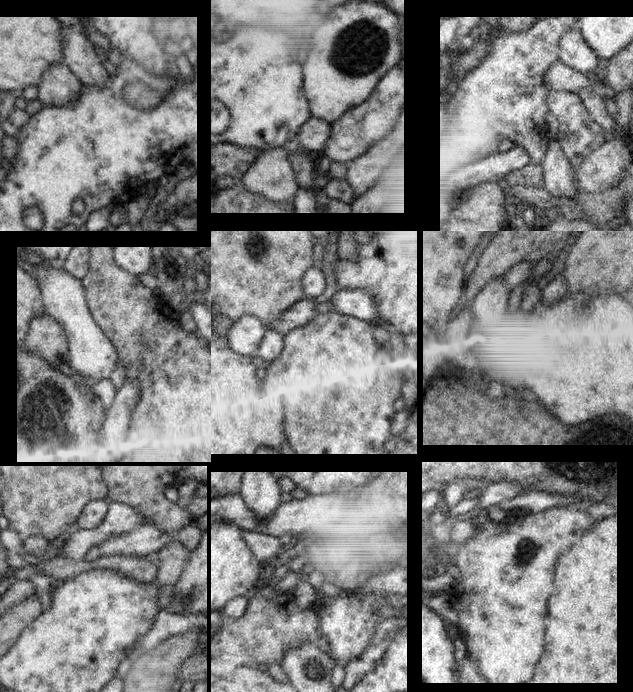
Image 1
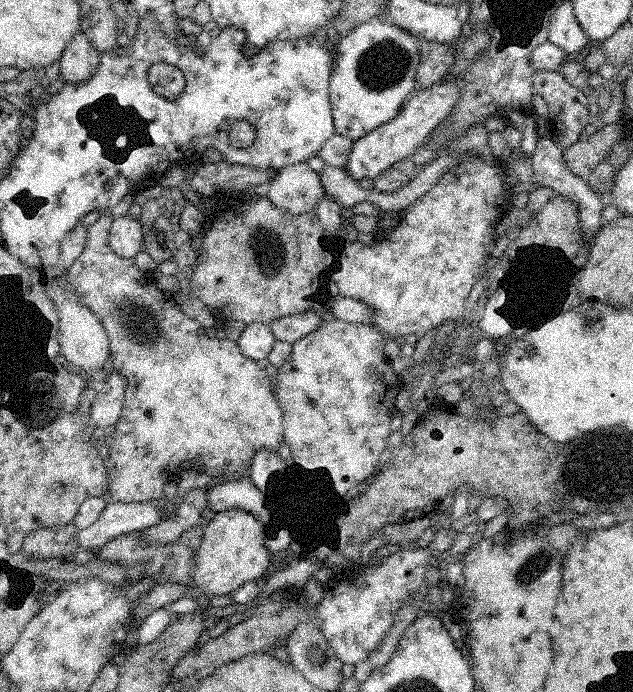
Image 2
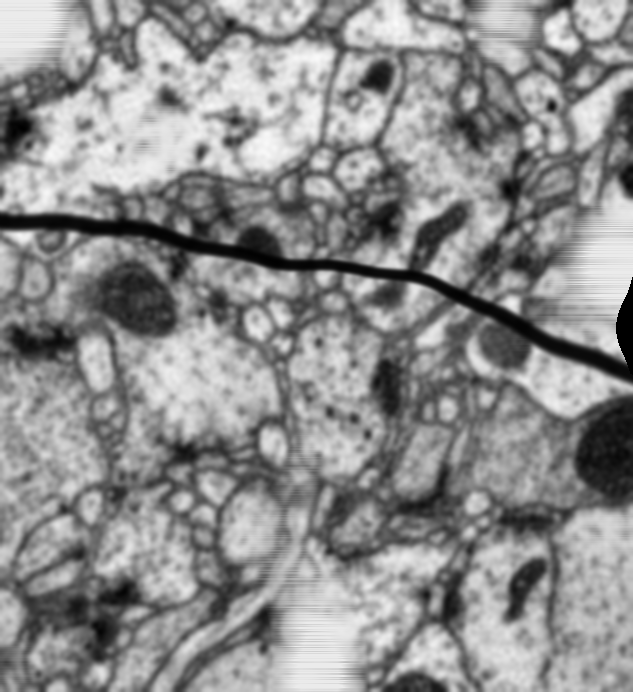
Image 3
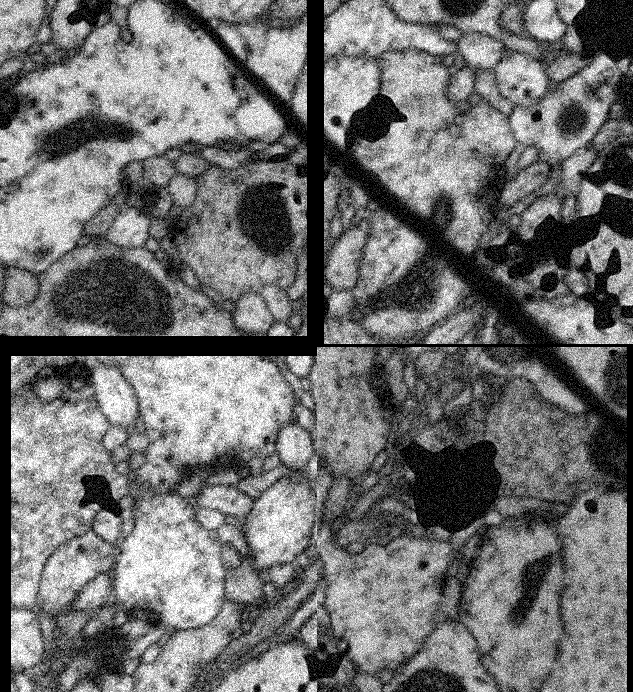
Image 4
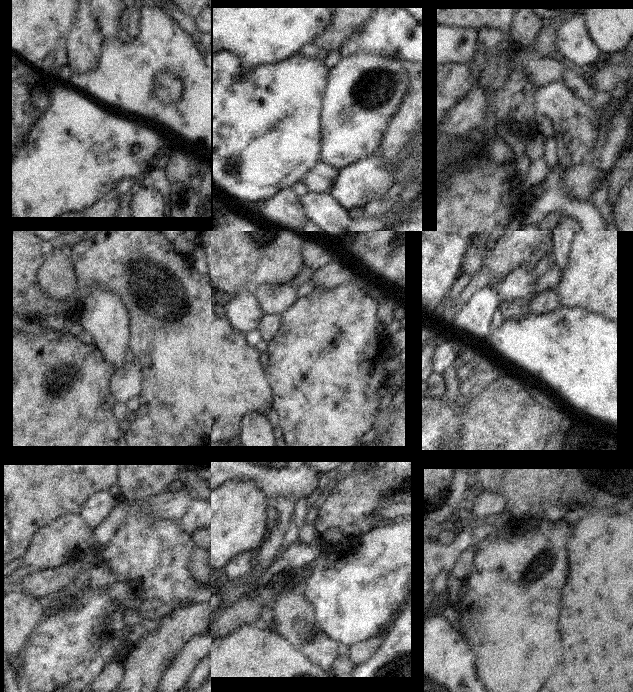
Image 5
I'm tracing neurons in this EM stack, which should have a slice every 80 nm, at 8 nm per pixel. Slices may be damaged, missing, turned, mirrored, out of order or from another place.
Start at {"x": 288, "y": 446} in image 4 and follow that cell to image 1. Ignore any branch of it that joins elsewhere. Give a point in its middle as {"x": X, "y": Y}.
{"x": 260, "y": 489}

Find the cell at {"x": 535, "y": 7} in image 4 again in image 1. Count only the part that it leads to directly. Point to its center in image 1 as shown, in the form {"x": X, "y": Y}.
{"x": 576, "y": 52}

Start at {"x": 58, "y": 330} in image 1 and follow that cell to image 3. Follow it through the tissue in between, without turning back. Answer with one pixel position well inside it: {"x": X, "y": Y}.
{"x": 37, "y": 280}

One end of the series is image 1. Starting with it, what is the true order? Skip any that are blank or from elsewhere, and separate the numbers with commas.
1, 2, 5, 3, 4

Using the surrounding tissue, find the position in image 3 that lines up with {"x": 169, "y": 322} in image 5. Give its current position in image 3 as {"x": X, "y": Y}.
{"x": 153, "y": 337}

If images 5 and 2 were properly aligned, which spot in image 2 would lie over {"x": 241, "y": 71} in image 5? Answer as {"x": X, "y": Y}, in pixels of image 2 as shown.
{"x": 251, "y": 42}

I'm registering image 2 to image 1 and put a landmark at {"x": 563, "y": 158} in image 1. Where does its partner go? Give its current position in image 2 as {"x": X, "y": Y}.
{"x": 553, "y": 141}

